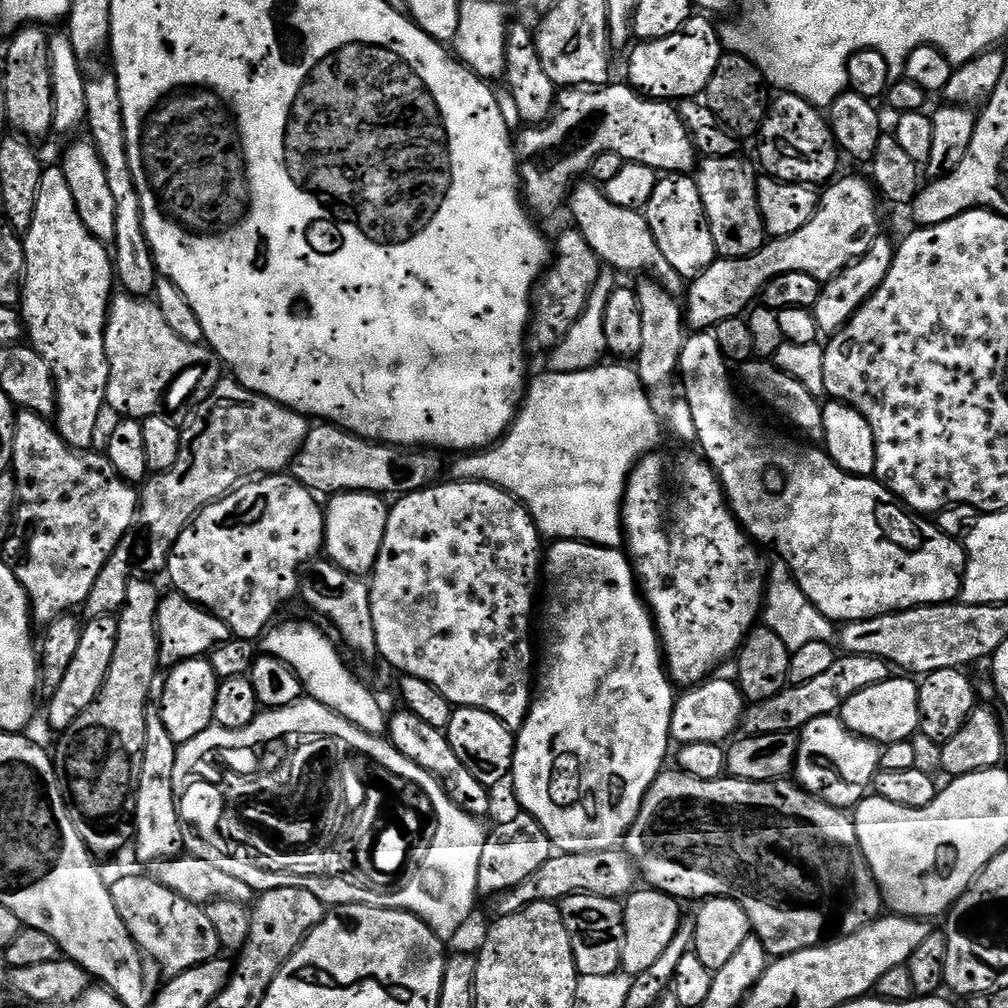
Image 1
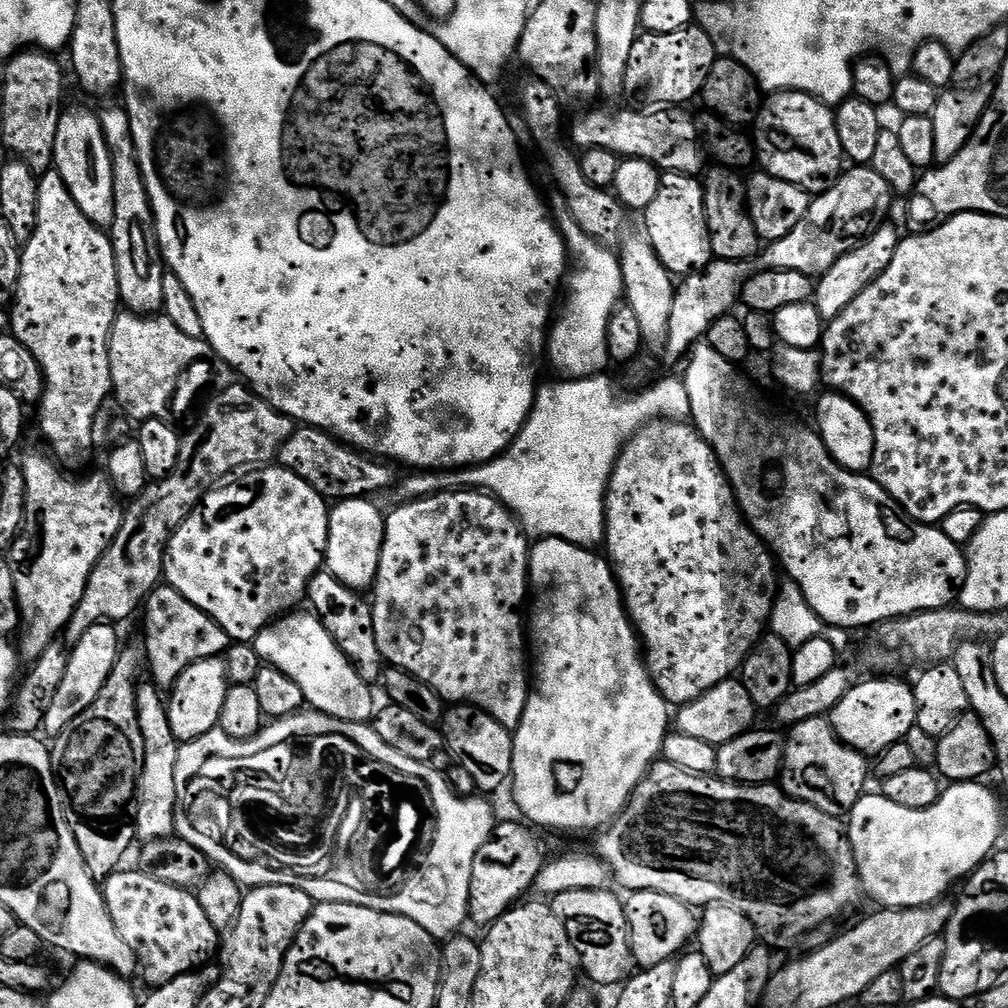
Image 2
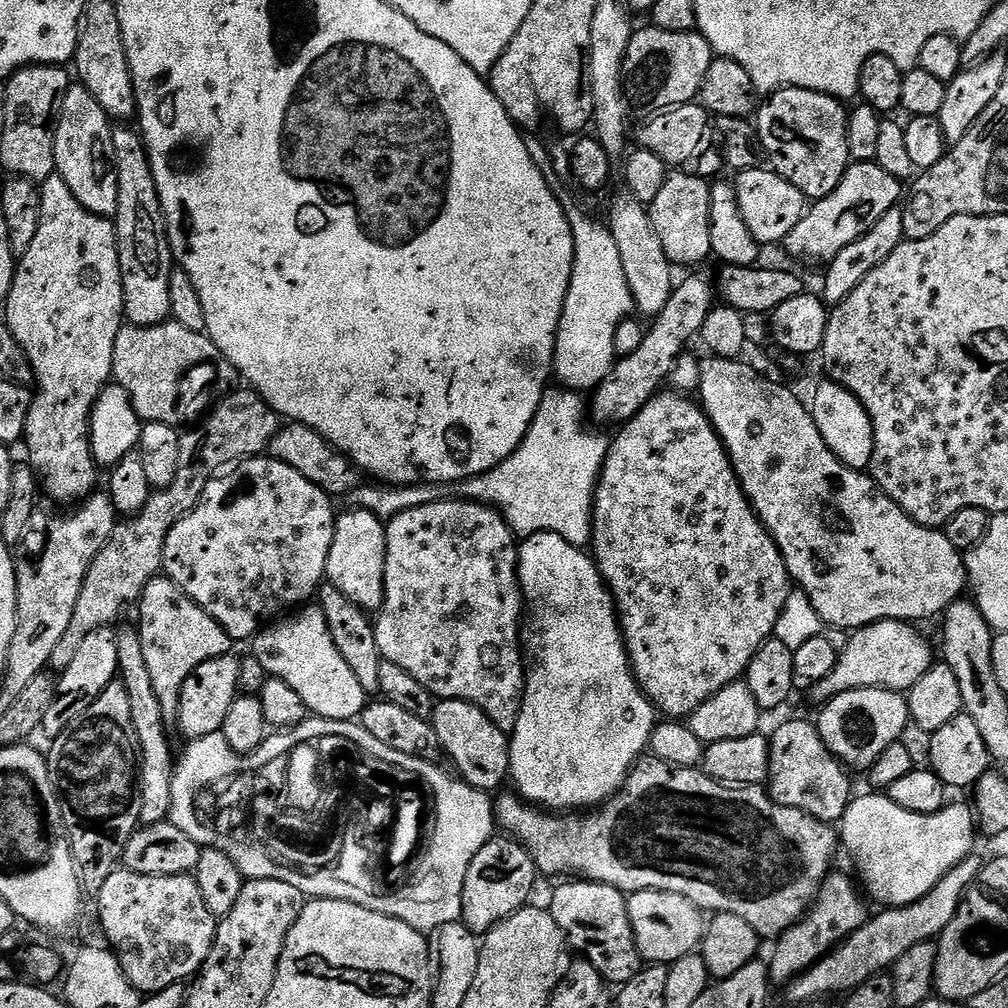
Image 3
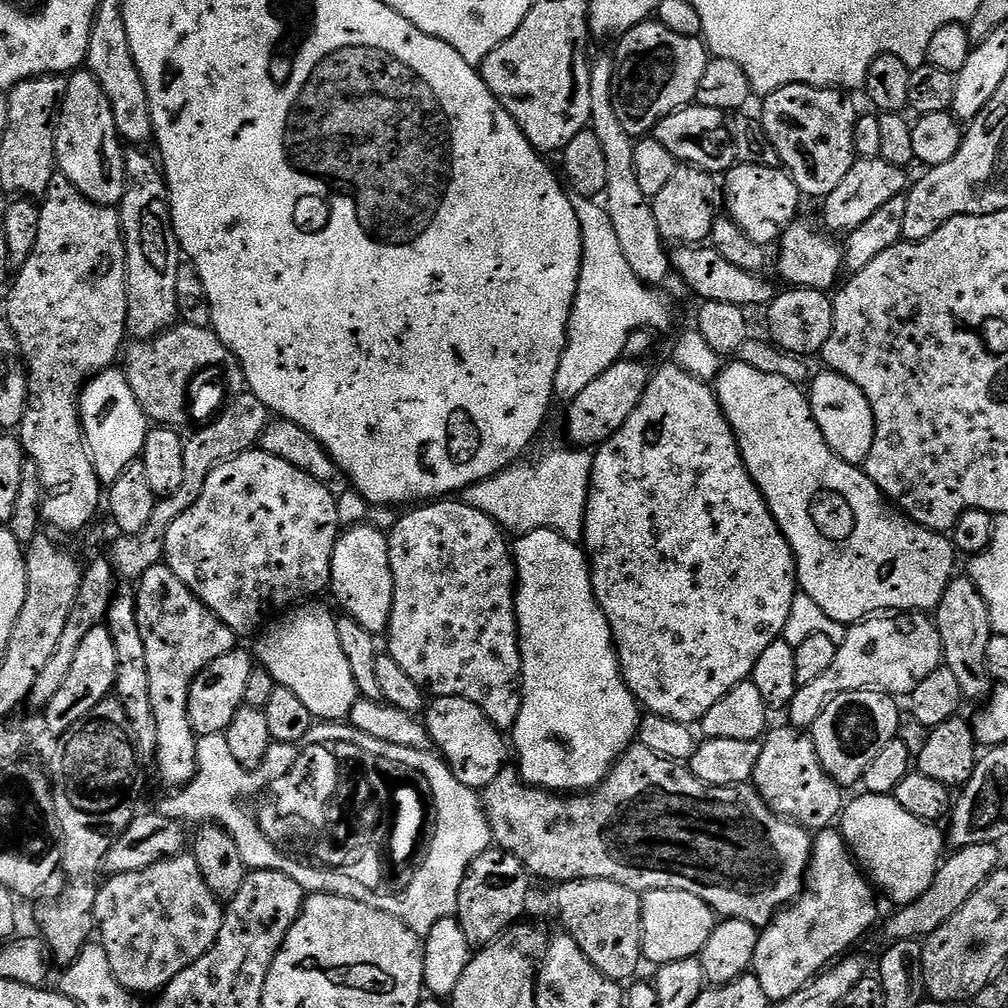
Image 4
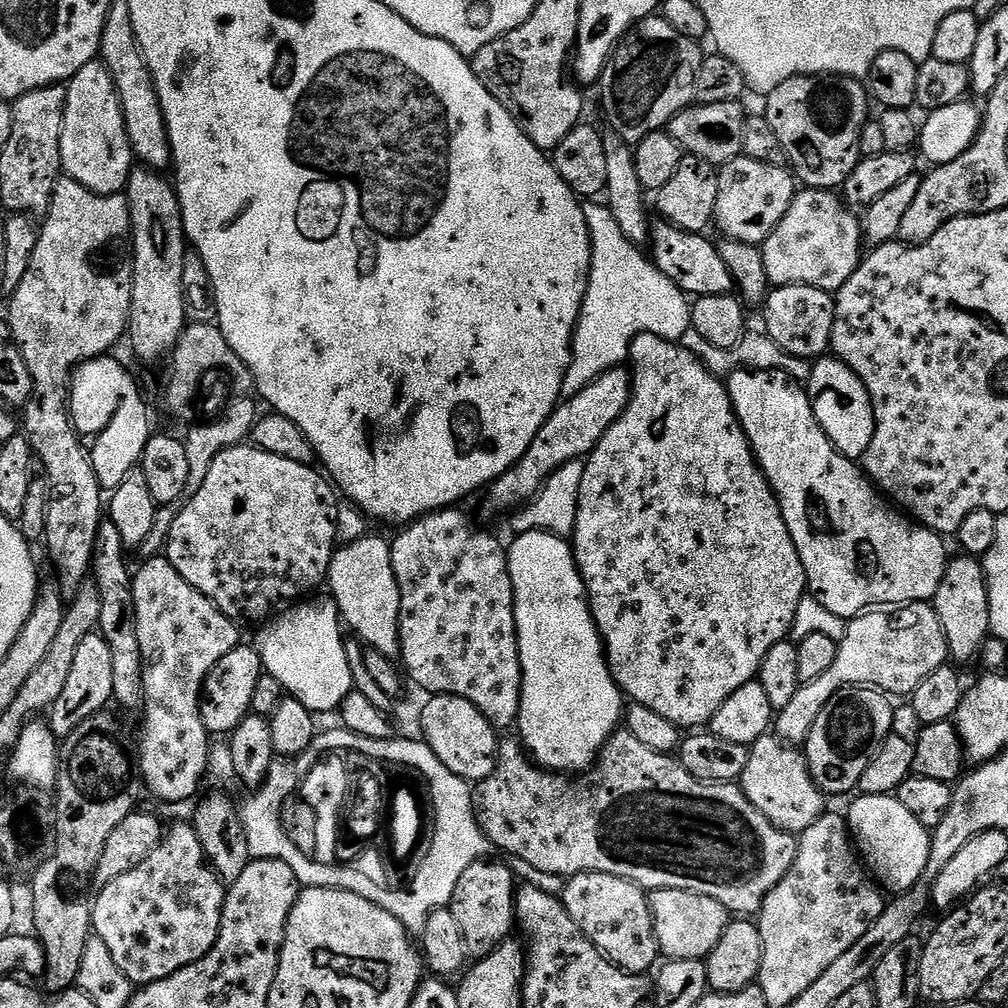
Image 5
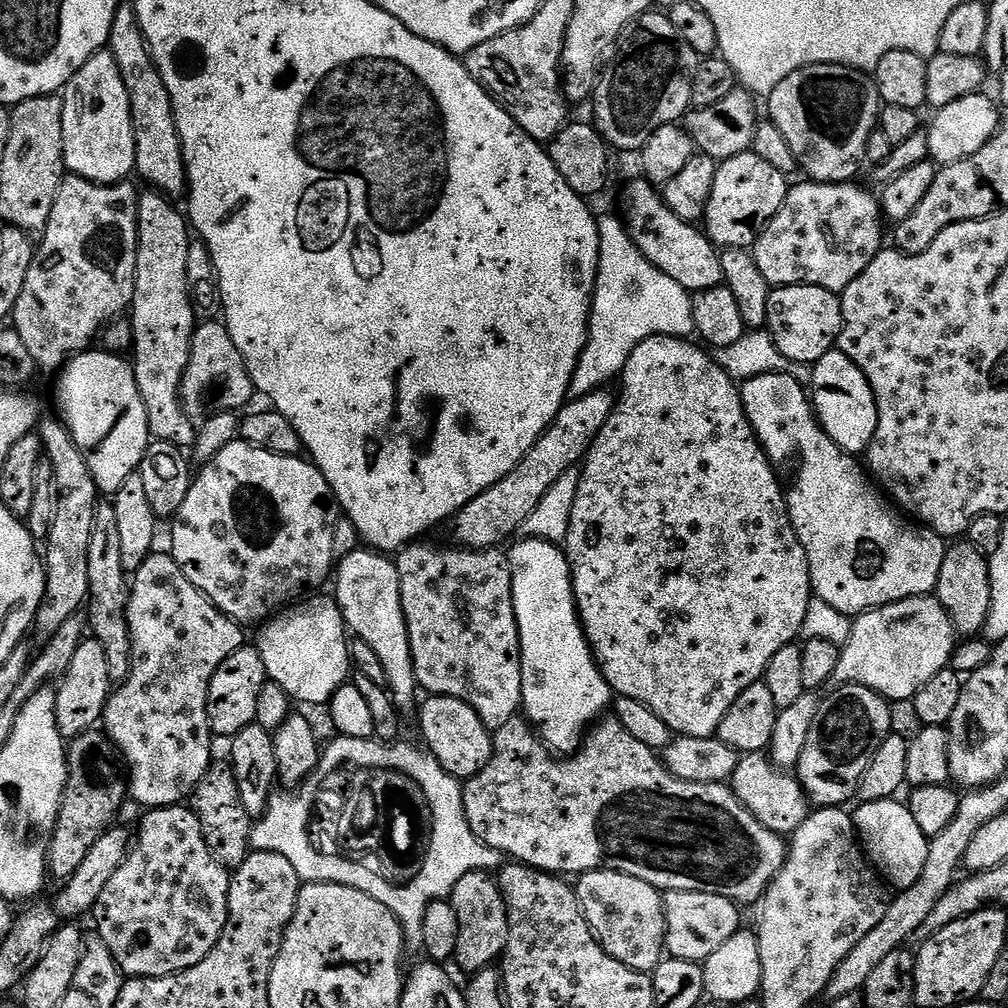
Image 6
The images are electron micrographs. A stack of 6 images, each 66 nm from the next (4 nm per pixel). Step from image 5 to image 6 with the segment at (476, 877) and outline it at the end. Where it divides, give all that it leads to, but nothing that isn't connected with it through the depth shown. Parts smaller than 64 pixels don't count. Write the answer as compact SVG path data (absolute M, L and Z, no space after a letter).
M491 871L468 872L454 886L450 897L454 915L458 918L458 946L454 964L467 974L491 968L504 955L508 941L508 907L502 898L499 879Z

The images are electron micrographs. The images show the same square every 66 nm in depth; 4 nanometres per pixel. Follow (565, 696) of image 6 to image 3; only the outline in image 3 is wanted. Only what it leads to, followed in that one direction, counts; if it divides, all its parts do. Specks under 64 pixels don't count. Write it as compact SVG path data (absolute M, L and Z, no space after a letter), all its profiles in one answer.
M553 532L527 537L518 551L520 591L526 605L522 655L528 665L518 722L510 733L510 776L516 779L519 795L533 805L548 810L591 810L624 785L636 761L645 755L658 712L632 675L620 618L595 559Z

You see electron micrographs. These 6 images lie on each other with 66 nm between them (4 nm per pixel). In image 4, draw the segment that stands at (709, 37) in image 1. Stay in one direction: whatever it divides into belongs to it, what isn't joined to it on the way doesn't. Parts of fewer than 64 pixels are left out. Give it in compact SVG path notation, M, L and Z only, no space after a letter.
M649 18L642 24L635 24L619 37L620 45L614 51L612 62L612 101L614 114L618 114L618 122L622 122L626 134L633 138L644 138L655 129L662 118L687 108L695 101L698 94L698 82L702 82L702 74L706 74L706 66L710 53L703 39L695 36L674 34L674 30L666 30L655 19Z

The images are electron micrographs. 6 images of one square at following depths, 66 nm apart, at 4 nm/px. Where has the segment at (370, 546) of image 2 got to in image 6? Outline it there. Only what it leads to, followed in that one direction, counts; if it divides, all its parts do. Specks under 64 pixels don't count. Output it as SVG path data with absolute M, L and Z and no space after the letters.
M357 550L335 565L334 584L335 580L334 599L344 616L347 631L355 639L366 642L373 648L374 654L378 654L386 670L386 687L392 694L393 702L397 708L407 710L412 703L417 703L418 685L395 563L387 555L375 550Z

